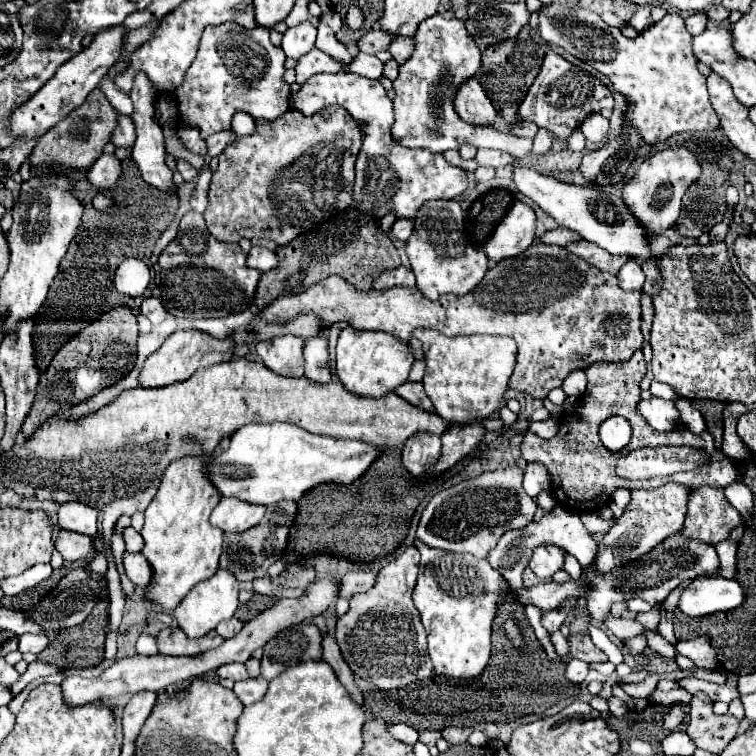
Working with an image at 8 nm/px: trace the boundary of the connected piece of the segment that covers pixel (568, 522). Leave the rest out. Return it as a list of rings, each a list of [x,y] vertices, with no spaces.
[[[557,505],[551,513],[547,513],[545,517],[541,517],[541,521],[531,521],[525,529],[511,529],[511,531],[505,531],[503,537],[499,539],[499,543],[487,553],[487,561],[493,565],[493,569],[497,569],[503,577],[507,577],[507,581],[515,587],[515,589],[521,589],[523,583],[521,583],[521,575],[523,575],[523,569],[527,567],[527,563],[531,561],[531,555],[533,555],[533,549],[539,547],[539,545],[557,545],[561,549],[565,549],[567,553],[571,553],[573,557],[577,557],[577,561],[581,565],[587,565],[595,559],[597,555],[597,543],[593,541],[591,533],[587,533],[579,513],[575,511],[569,511],[567,507],[563,505]]]

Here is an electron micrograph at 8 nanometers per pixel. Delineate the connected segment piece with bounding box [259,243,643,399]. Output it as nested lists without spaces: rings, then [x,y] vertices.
[[[533,243],[523,253],[497,261],[481,283],[467,295],[443,295],[441,301],[429,301],[419,293],[417,287],[391,287],[383,291],[359,291],[349,285],[345,279],[331,275],[307,291],[299,295],[277,297],[265,309],[261,309],[259,317],[267,323],[283,325],[301,313],[313,313],[321,321],[321,329],[331,329],[337,323],[347,323],[353,329],[361,331],[385,331],[403,341],[413,337],[413,331],[419,327],[435,329],[447,337],[455,335],[509,335],[515,339],[519,349],[519,363],[515,363],[515,371],[509,379],[509,387],[529,393],[535,399],[545,399],[547,393],[555,387],[561,387],[563,379],[575,369],[587,369],[593,363],[619,363],[627,361],[635,351],[643,347],[641,333],[641,295],[643,291],[623,291],[617,285],[617,277],[611,273],[603,273],[597,267],[589,265],[585,259],[569,253],[565,247]]]

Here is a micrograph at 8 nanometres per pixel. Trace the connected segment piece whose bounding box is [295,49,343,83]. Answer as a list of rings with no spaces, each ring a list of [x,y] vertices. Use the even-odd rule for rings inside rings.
[[[313,49],[307,55],[303,55],[301,59],[297,59],[295,73],[297,73],[299,83],[305,83],[311,75],[317,75],[317,73],[323,73],[323,71],[339,73],[339,71],[343,71],[343,65],[339,65],[337,61],[333,61],[329,55],[325,55],[319,49]]]

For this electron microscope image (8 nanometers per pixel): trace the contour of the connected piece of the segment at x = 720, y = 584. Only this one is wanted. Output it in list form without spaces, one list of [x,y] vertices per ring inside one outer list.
[[[697,577],[679,599],[679,609],[689,617],[733,611],[745,601],[743,585],[725,577]]]

